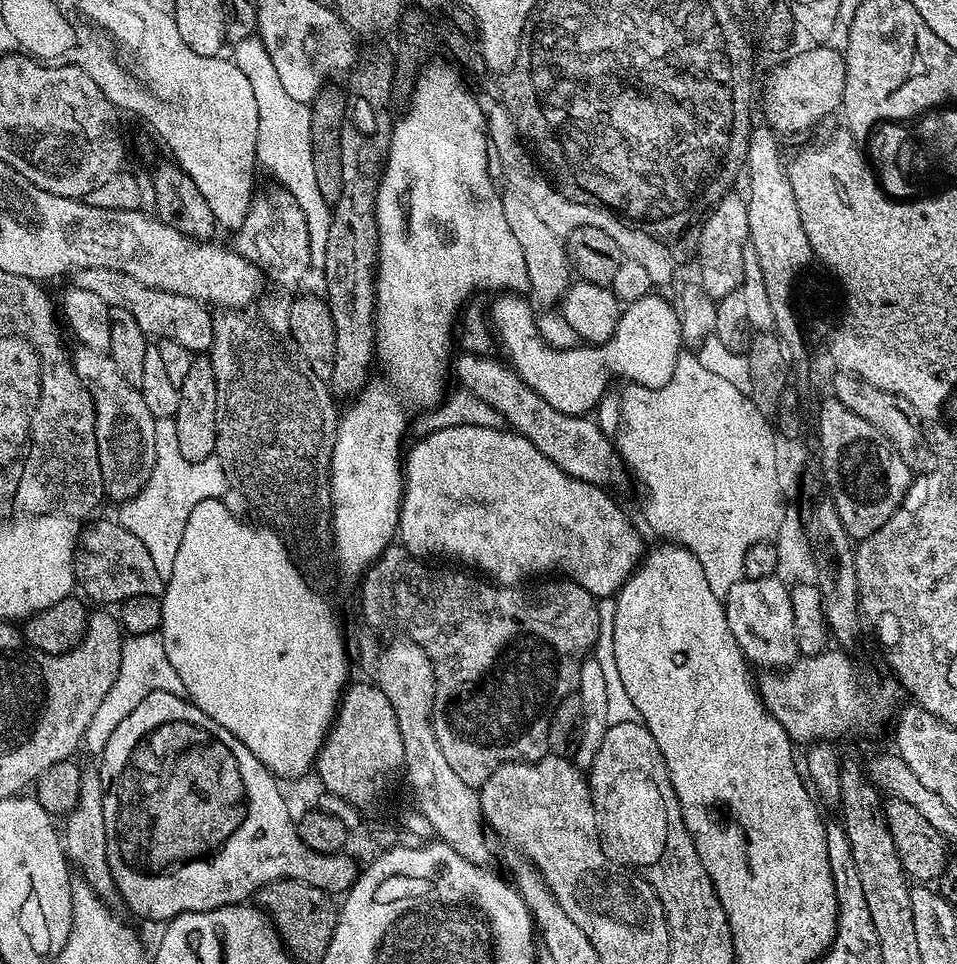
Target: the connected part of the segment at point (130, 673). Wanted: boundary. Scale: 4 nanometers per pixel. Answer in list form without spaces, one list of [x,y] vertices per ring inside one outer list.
[[[157,633],[142,634],[139,638],[132,638],[127,641],[126,647],[122,650],[122,666],[118,670],[118,678],[114,678],[114,686],[110,686],[110,694],[102,698],[102,706],[98,706],[97,712],[92,719],[91,731],[96,732],[97,741],[103,742],[114,734],[114,726],[134,710],[142,698],[146,698],[155,692],[165,692],[175,696],[184,696],[182,678],[178,678],[178,670],[170,666],[170,658],[166,658],[164,640]]]

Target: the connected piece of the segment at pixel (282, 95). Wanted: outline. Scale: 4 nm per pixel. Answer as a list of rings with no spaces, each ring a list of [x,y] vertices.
[[[259,35],[247,36],[231,51],[232,63],[242,70],[242,74],[246,74],[254,90],[254,99],[258,102],[257,165],[261,169],[265,168],[302,210],[308,223],[310,265],[322,266],[326,262],[326,234],[330,234],[332,208],[324,201],[322,194],[318,194],[318,182],[314,179],[314,158],[310,146],[311,107],[294,102],[294,98],[286,94],[278,78],[278,70],[274,70],[274,62],[270,62],[270,54],[266,54],[266,46],[260,41]]]

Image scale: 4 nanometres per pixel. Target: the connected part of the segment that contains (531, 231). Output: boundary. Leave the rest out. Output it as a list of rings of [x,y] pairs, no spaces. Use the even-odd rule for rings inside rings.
[[[504,194],[501,195],[500,201],[502,202],[502,214],[506,214],[506,222],[510,225],[510,231],[514,233],[518,246],[522,246],[522,258],[526,258],[528,292],[531,299],[537,305],[542,304],[540,306],[559,305],[564,293],[574,280],[565,241],[558,234],[554,234],[554,230],[550,230],[546,222],[542,222],[542,217],[531,208],[526,198],[515,194]]]

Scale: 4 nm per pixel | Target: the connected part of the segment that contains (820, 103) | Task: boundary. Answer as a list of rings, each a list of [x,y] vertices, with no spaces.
[[[809,46],[805,52],[784,60],[768,76],[768,89],[764,92],[764,120],[773,133],[780,132],[804,132],[812,128],[823,116],[828,116],[832,111],[841,107],[844,99],[844,87],[846,86],[846,66],[843,55],[836,52],[831,46]]]

